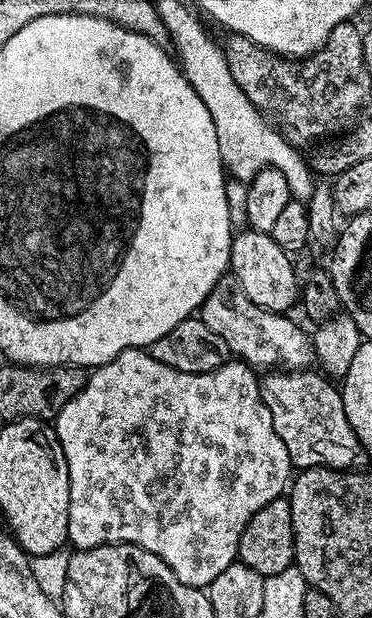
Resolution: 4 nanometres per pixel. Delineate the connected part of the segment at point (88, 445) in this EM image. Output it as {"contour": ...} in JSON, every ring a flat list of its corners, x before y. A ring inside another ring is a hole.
{"contour":[[128,348,111,358,111,362,98,364,88,373,83,390,79,390,79,394,75,394,75,398,71,398,67,406,63,406,55,421,55,427,59,442,63,446,63,458,67,458,69,475,68,543,74,544,72,547,77,550,104,544,134,544,158,556,171,570,171,574,179,578,179,582,192,588,208,589,223,570,235,563,239,538,247,522,251,522,253,515,263,510,267,502,278,499,286,491,291,480,287,446,283,446,283,438,275,434,271,410,267,410,261,397,258,373,237,358,230,359,210,372,191,374,175,370,163,362,155,362,155,358,151,358,148,351]]}

